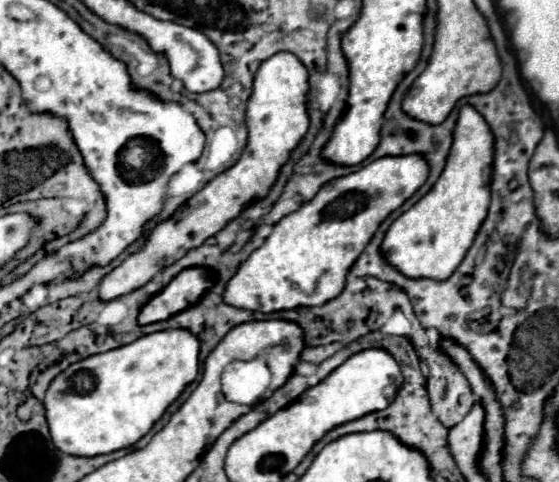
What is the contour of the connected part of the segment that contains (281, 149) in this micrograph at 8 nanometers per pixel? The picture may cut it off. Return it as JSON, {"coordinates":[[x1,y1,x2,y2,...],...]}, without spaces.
{"coordinates":[[277,53,267,59,253,81,253,93,247,101,247,129,249,143,243,149,239,161,209,181,199,193,195,193,177,213,159,223,147,237,145,247,129,255,117,269,113,269,99,285,99,297,103,301,127,295,145,283,149,283,159,271,179,261,187,251,203,245,209,237,217,235,229,221,241,215,249,205,269,195,275,185,281,167,289,161,289,153,303,141,309,131,309,71,293,53]]}

